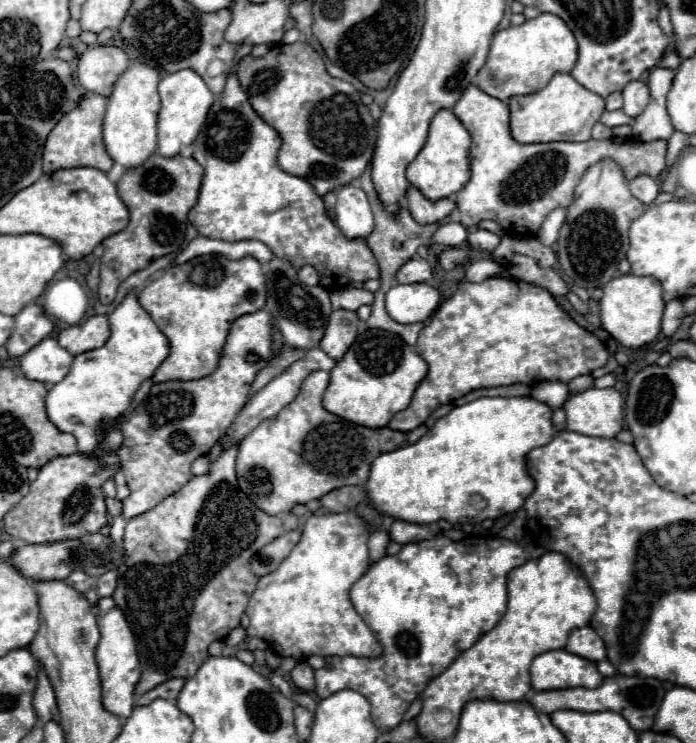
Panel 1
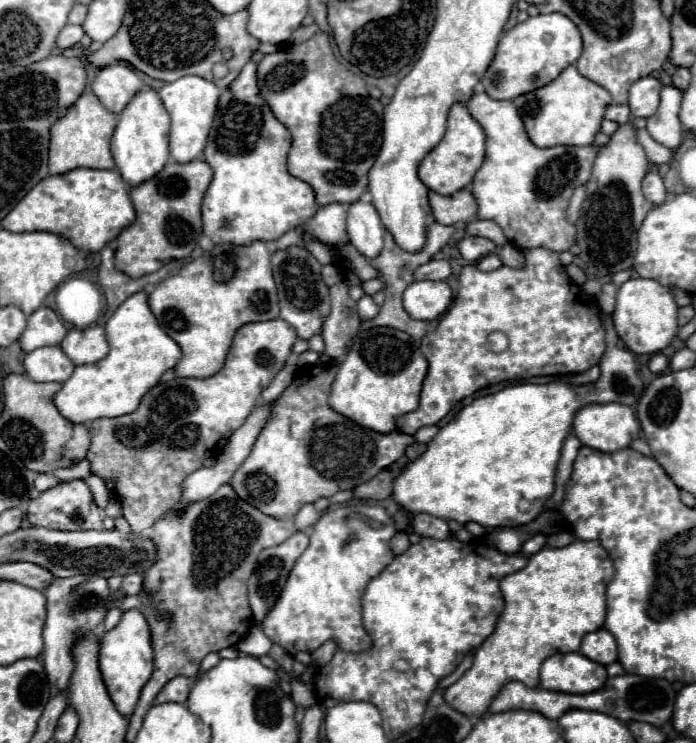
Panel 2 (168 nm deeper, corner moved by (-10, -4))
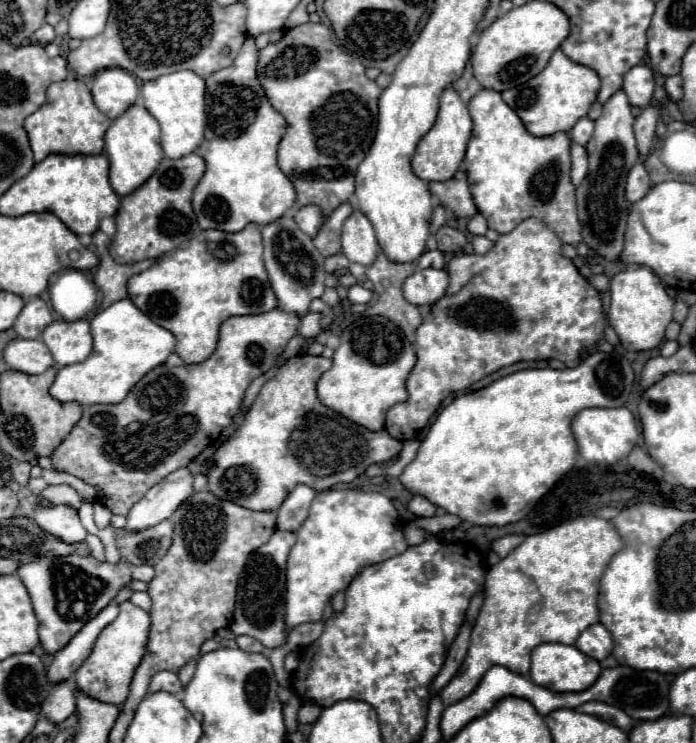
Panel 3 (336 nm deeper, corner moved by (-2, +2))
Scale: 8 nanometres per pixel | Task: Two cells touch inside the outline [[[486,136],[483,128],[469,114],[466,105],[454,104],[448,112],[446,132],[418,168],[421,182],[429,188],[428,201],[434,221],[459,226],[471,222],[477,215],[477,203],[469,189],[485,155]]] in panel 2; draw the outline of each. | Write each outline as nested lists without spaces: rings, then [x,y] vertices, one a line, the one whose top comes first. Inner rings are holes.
[[[454,104],[448,112],[443,138],[421,161],[418,168],[419,179],[430,191],[441,196],[451,196],[459,190],[468,189],[484,160],[485,141],[483,128],[469,114],[466,105]]]
[[[470,189],[459,190],[451,196],[441,196],[429,191],[428,201],[434,221],[444,225],[459,226],[471,222],[477,215],[477,203]]]

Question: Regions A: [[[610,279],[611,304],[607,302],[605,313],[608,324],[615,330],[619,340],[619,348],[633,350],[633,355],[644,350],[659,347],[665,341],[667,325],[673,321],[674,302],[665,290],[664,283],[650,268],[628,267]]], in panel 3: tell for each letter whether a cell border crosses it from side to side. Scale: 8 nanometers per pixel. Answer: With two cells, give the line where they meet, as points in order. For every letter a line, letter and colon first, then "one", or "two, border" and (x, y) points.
A: one

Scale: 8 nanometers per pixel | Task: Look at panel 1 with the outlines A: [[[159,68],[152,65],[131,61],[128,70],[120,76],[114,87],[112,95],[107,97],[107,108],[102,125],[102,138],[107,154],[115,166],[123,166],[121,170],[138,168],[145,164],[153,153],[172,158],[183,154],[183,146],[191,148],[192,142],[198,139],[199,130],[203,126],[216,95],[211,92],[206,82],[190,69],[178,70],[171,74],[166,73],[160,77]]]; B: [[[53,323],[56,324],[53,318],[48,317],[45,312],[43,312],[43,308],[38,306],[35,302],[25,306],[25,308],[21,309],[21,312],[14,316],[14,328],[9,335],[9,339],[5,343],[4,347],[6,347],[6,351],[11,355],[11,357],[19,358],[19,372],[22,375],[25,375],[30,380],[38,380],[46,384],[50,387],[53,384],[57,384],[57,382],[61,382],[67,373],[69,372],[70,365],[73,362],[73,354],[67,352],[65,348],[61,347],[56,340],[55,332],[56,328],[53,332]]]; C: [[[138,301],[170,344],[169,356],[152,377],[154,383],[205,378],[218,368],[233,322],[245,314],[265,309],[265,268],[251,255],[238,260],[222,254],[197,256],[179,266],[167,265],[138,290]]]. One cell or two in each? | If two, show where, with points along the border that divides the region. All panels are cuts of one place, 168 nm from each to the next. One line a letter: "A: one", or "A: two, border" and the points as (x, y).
A: two, border (161, 78), (157, 85), (157, 95), (160, 103), (156, 124), (157, 151)
B: two, border (53, 335), (44, 337), (18, 357)
C: one

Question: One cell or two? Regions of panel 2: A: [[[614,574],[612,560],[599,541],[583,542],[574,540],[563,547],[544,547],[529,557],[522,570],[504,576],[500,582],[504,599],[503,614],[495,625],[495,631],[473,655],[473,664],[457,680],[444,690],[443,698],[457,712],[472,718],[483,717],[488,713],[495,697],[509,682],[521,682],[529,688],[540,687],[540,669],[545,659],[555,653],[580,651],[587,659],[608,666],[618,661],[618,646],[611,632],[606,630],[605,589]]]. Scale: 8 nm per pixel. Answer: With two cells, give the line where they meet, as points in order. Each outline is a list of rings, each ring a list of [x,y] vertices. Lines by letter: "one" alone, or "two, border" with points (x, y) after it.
A: two, border (602, 627), (590, 631), (581, 639), (580, 650)

